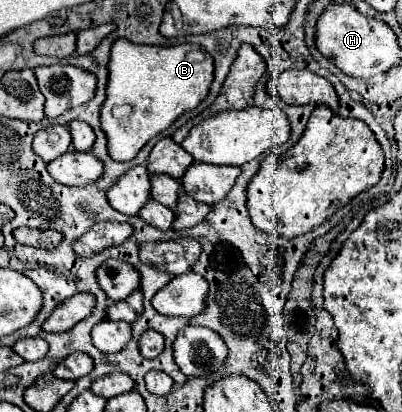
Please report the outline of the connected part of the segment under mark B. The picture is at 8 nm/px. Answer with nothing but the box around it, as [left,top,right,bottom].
[101,38,213,162]

